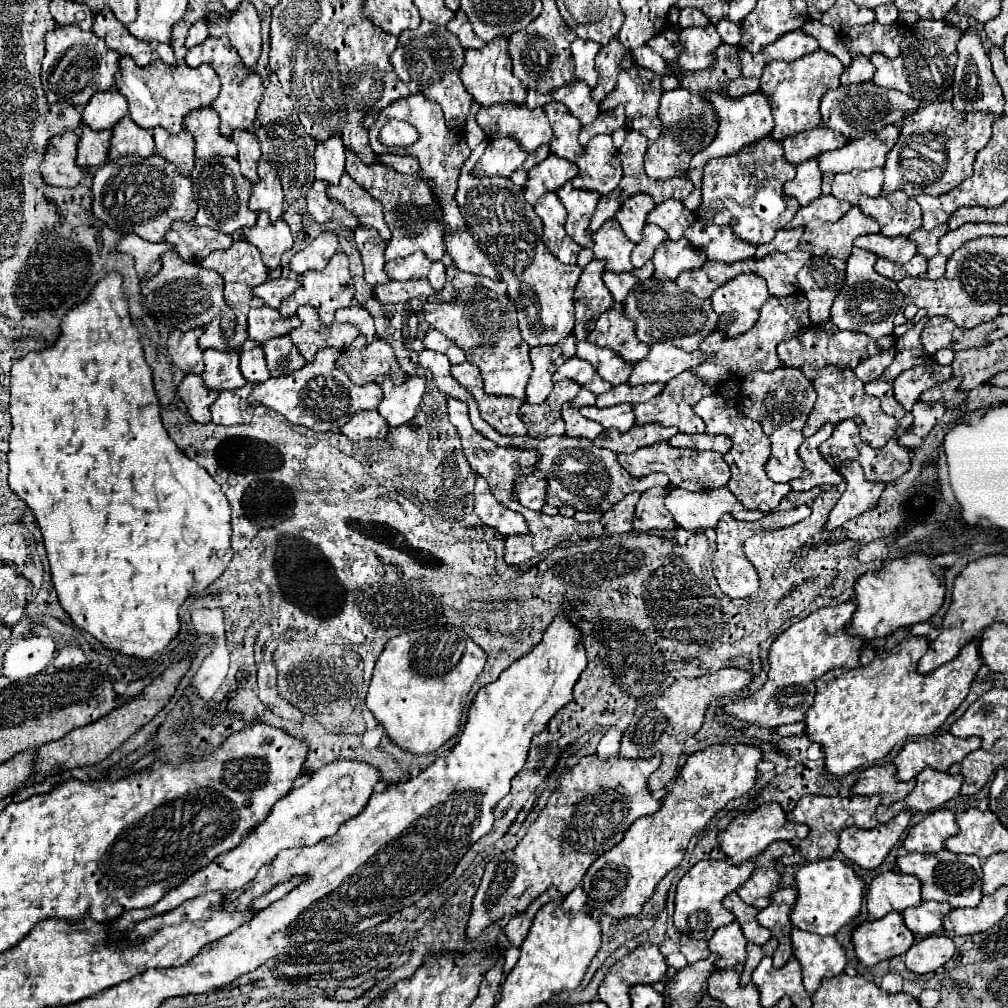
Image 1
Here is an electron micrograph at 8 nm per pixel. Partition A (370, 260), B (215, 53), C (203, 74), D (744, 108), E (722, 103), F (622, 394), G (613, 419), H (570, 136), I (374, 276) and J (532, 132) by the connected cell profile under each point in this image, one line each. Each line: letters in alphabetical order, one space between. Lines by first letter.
A I
B
C
D E
F
G
H
J

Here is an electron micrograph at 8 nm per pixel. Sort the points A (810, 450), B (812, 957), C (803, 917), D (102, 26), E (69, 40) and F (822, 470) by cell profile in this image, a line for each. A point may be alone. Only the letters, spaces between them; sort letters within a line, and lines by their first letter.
A F
B
C
D
E

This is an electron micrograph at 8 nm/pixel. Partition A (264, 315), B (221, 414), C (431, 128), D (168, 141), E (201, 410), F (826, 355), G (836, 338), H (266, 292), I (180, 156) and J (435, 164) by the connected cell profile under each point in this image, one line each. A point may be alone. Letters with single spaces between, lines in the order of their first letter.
A
B
C J
D I
E
F G
H

